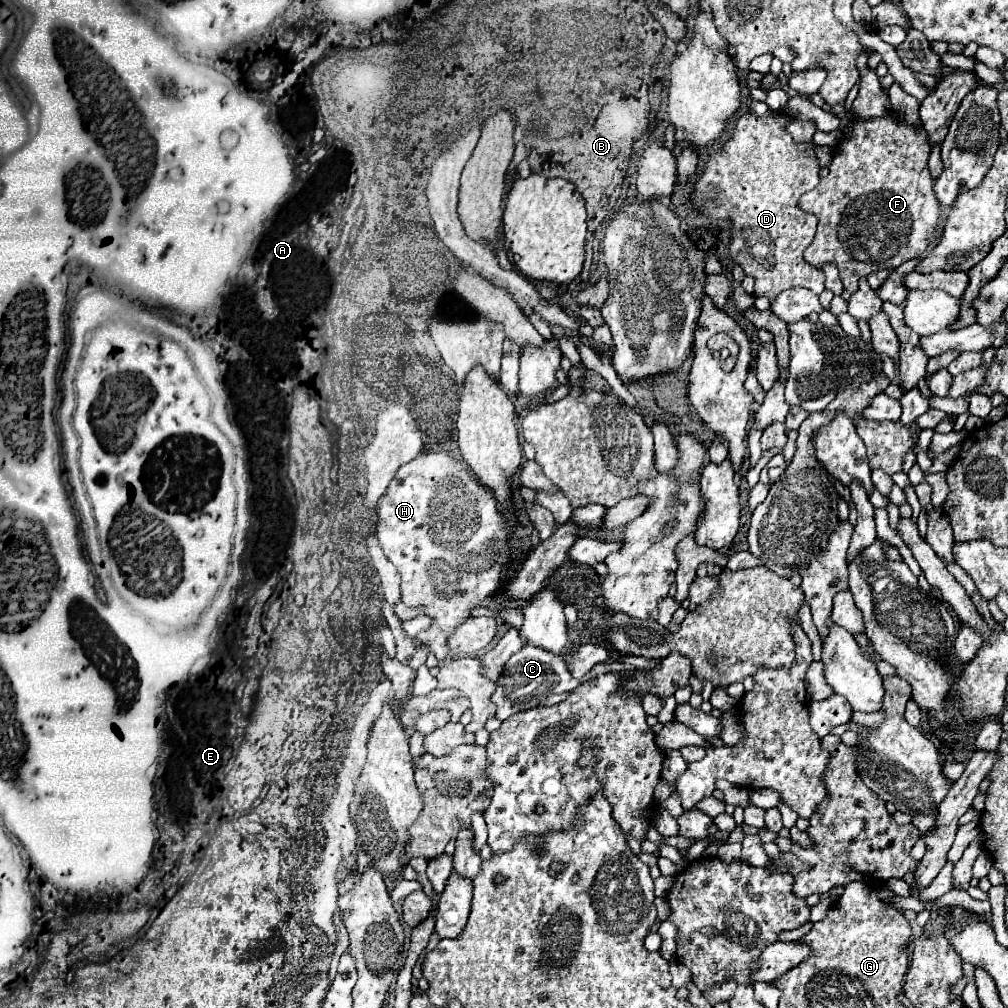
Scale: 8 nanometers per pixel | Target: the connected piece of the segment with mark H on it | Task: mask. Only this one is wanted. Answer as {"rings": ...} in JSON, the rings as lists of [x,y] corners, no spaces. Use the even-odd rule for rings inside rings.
{"rings":[[[425,451],[397,471],[377,505],[377,539],[383,547],[385,557],[401,573],[403,603],[407,607],[425,605],[423,613],[435,619],[435,623],[427,631],[419,633],[413,639],[417,643],[429,645],[431,653],[435,653],[439,661],[447,657],[447,633],[469,619],[469,611],[475,605],[483,605],[493,595],[493,591],[501,583],[501,567],[509,561],[511,555],[509,541],[513,539],[513,533],[509,531],[509,525],[499,515],[491,491],[479,485],[469,475],[471,473],[461,459],[455,459],[447,453]],[[433,501],[439,501],[439,507],[433,507]]]}

